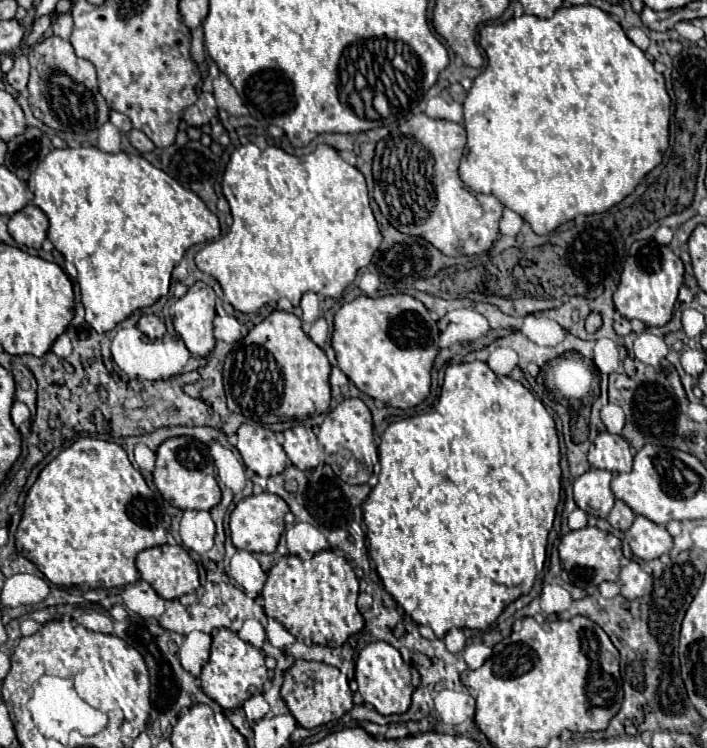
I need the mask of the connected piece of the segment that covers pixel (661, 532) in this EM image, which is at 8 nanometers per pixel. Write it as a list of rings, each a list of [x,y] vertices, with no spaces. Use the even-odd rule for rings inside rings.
[[[636,516],[630,532],[628,532],[628,544],[634,552],[634,556],[642,560],[654,560],[662,554],[668,554],[672,550],[672,536],[666,530],[666,526],[656,524],[644,516]]]

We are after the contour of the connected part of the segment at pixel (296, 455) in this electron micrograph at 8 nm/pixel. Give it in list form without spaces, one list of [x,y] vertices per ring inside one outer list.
[[[294,426],[284,432],[284,452],[300,470],[316,468],[324,456],[324,448],[318,444],[318,438],[304,426]]]

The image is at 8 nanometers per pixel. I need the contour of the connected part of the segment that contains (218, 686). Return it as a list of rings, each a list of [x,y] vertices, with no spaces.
[[[220,628],[212,634],[212,652],[208,664],[202,668],[200,686],[208,698],[218,702],[222,708],[240,708],[250,696],[262,694],[268,682],[268,668],[264,666],[264,652],[244,642],[236,632]]]

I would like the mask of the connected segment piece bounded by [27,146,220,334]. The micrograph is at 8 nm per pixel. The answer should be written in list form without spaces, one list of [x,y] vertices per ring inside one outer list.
[[[80,146],[80,148],[54,148],[42,162],[40,166],[32,171],[28,181],[28,188],[33,192],[34,198],[32,202],[48,216],[50,220],[50,228],[48,228],[48,240],[52,240],[54,248],[58,252],[62,252],[62,256],[66,260],[72,260],[76,270],[78,270],[78,286],[82,292],[82,304],[86,308],[86,322],[96,330],[96,332],[110,332],[118,322],[126,320],[134,310],[138,308],[146,308],[152,306],[160,296],[164,296],[168,292],[170,286],[170,272],[172,268],[182,260],[184,252],[200,242],[212,242],[220,236],[220,226],[218,226],[218,218],[206,208],[206,204],[198,198],[198,194],[194,194],[192,190],[180,186],[172,176],[168,176],[164,170],[156,168],[154,164],[150,164],[146,158],[138,156],[138,154],[126,154],[126,152],[116,152],[116,154],[108,154],[102,152],[94,146]]]

